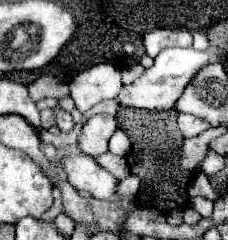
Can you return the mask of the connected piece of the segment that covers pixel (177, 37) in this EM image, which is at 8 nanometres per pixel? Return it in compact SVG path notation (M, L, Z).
M153 29L143 37L143 45L149 57L157 57L165 47L189 47L191 41L193 39L187 29Z

